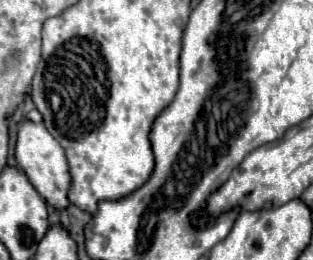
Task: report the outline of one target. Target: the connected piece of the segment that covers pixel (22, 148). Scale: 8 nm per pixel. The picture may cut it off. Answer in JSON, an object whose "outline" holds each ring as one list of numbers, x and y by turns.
{"outline":[[22,119,18,125,18,143,16,143,16,161,18,167,24,171,28,181,36,187,36,191,54,207,66,209,70,205,68,201,68,161,64,155,64,149,60,143,48,133,48,129,42,123,32,123]]}

